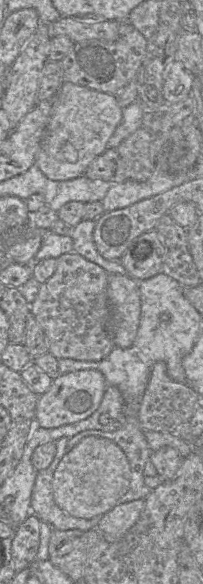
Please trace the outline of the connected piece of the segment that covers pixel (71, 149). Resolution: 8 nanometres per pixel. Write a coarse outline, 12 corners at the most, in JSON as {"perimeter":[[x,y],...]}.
{"perimeter":[[64,82],[35,164],[84,175],[122,120],[113,94]]}

